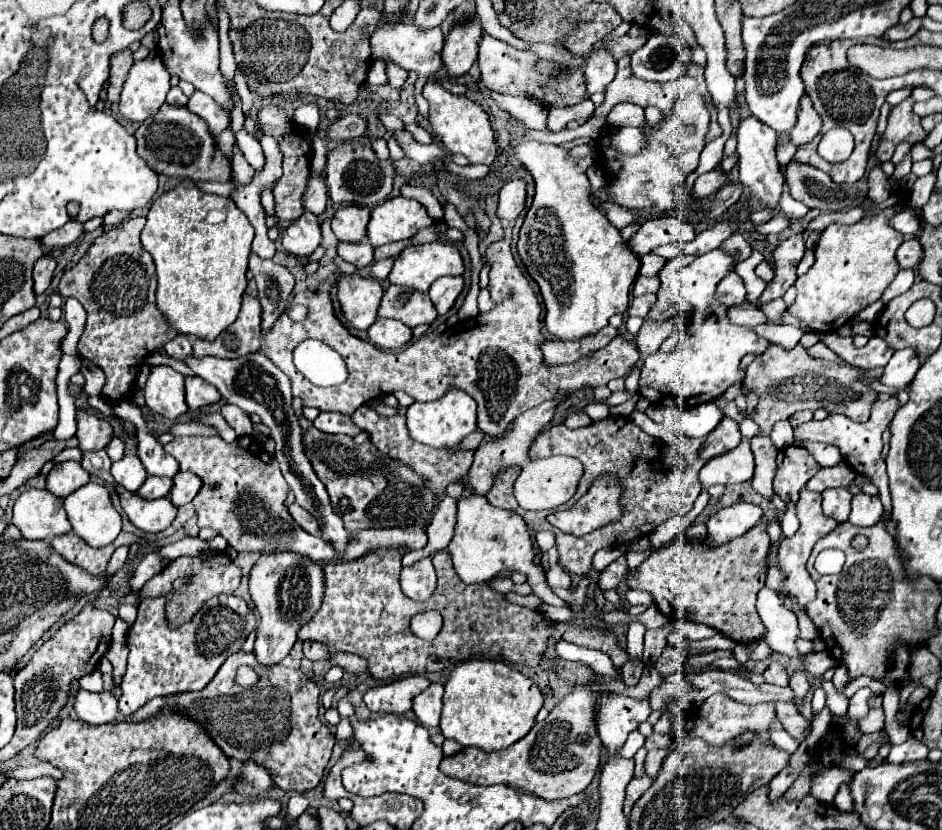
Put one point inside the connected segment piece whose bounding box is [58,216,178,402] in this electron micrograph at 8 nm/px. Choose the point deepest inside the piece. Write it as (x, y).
(116, 281)

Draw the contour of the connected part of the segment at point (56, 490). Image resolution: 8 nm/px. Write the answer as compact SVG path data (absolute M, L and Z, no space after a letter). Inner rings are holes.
M68 460L68 462L54 464L54 468L48 474L46 488L58 498L66 498L88 482L90 482L90 474L82 468L82 464Z

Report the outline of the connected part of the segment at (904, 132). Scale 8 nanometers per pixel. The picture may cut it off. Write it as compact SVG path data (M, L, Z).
M906 98L904 102L900 102L898 106L894 106L888 114L888 128L880 138L880 144L876 148L876 158L878 162L888 162L890 156L894 154L896 144L900 142L910 142L910 144L918 144L924 140L926 132L920 126L920 116L914 114L912 110L914 100Z

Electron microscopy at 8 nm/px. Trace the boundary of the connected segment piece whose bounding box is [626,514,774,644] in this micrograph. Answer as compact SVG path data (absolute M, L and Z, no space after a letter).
M764 514L762 520L744 536L734 538L718 548L704 550L700 542L674 540L656 550L636 572L626 580L630 590L646 590L668 620L692 620L706 624L738 644L758 642L764 634L764 624L756 612L756 594L766 582L770 538L766 524L774 514Z

